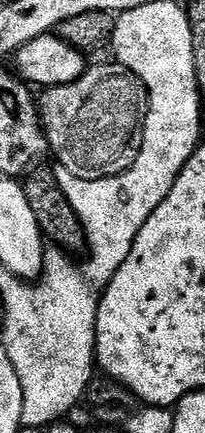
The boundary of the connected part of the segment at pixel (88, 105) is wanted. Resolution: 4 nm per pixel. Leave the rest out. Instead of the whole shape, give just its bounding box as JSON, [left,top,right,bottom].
[39,64,149,181]

